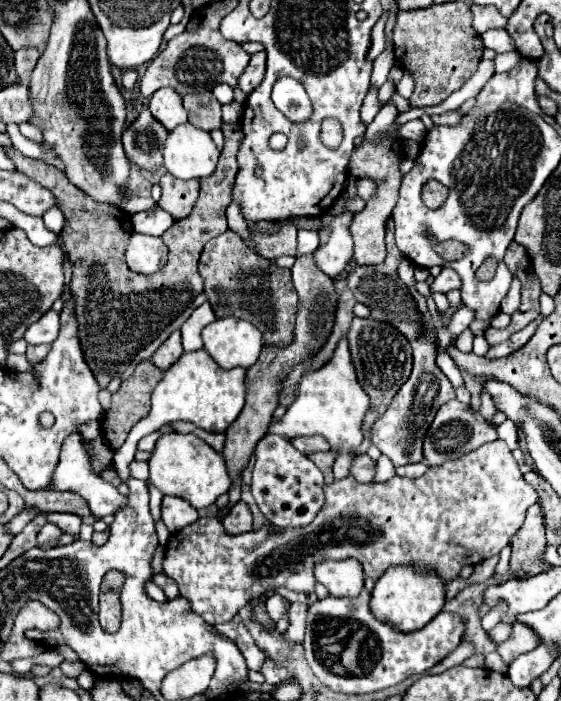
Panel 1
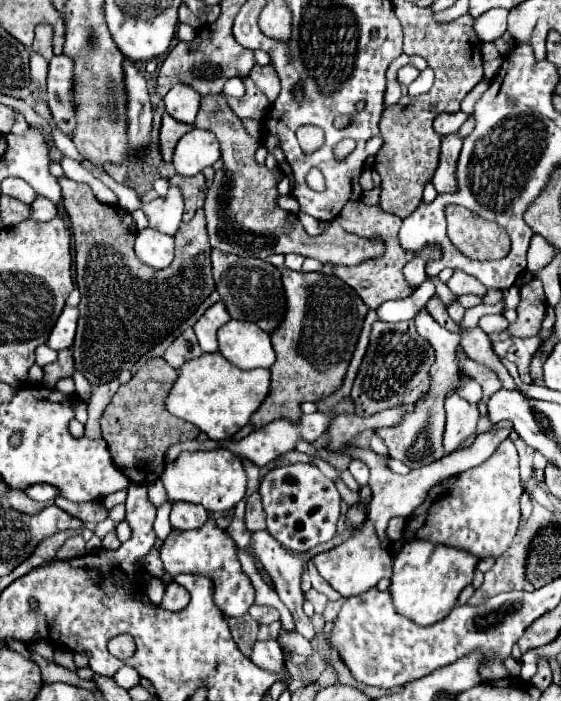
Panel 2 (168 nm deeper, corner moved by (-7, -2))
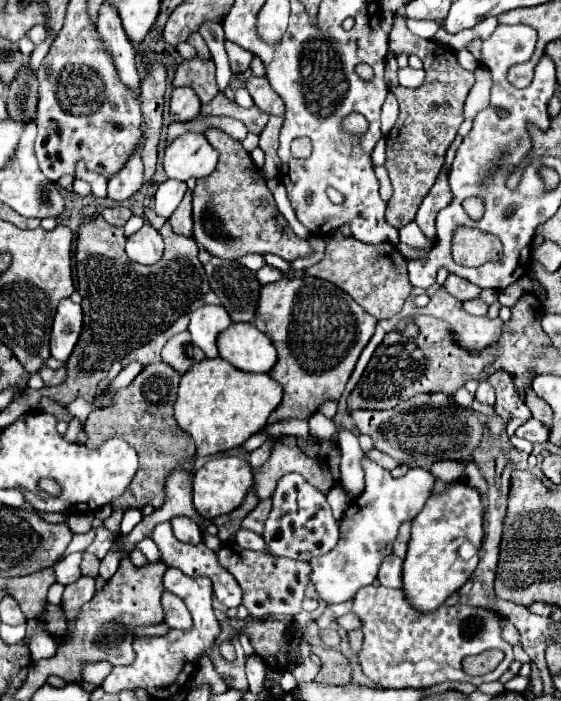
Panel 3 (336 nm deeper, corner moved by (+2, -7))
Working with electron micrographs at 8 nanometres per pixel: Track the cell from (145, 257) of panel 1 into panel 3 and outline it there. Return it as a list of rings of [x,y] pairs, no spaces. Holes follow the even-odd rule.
[[[144,225],[138,233],[128,237],[126,255],[140,265],[154,265],[156,261],[160,261],[162,253],[164,253],[162,235],[152,225]]]

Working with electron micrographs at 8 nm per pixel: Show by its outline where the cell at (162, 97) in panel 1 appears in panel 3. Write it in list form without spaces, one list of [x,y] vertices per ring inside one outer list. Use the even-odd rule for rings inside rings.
[[[176,87],[170,97],[170,117],[174,121],[190,121],[200,113],[200,101],[190,87]]]

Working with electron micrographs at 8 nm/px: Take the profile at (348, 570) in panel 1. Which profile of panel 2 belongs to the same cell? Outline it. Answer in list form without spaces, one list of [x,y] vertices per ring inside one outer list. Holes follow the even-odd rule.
[[[501,428],[501,430],[493,430],[487,434],[479,434],[475,444],[467,450],[457,450],[451,452],[447,456],[443,456],[441,460],[435,460],[427,466],[421,466],[417,470],[411,470],[407,476],[395,474],[387,468],[387,456],[379,456],[369,448],[357,448],[351,444],[341,446],[341,452],[361,460],[369,466],[371,470],[371,478],[369,478],[369,488],[371,488],[371,502],[369,502],[369,510],[367,510],[367,520],[363,522],[363,526],[357,530],[355,536],[351,536],[345,544],[341,544],[335,550],[317,554],[313,558],[313,564],[319,572],[319,576],[333,588],[337,590],[341,596],[349,598],[355,594],[363,594],[369,588],[377,586],[377,582],[381,578],[389,578],[391,576],[391,566],[393,566],[393,554],[391,554],[391,540],[387,538],[387,526],[389,520],[399,516],[399,518],[409,518],[423,502],[425,496],[431,492],[433,486],[437,486],[437,482],[443,482],[455,474],[461,474],[463,470],[469,470],[473,466],[479,466],[481,462],[485,462],[489,458],[491,452],[495,452],[495,448],[499,446],[499,442],[503,442],[509,434],[513,432],[513,428]]]

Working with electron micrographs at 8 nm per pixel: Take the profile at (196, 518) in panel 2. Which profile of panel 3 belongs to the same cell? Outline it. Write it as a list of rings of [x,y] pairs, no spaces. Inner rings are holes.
[[[174,517],[174,519],[170,519],[170,523],[172,523],[172,531],[174,531],[176,539],[192,543],[192,545],[200,543],[200,539],[202,539],[200,529],[190,517]]]

